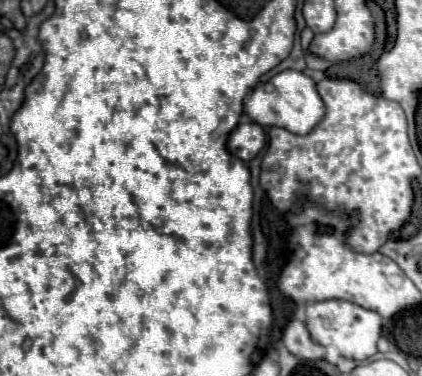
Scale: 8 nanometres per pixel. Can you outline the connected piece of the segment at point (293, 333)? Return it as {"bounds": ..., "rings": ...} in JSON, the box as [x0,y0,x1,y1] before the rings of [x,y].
{"bounds":[282,318,326,360],"rings":[[[292,318],[282,334],[282,344],[302,360],[318,360],[326,356],[326,348],[316,344],[304,324],[304,320]]]}

